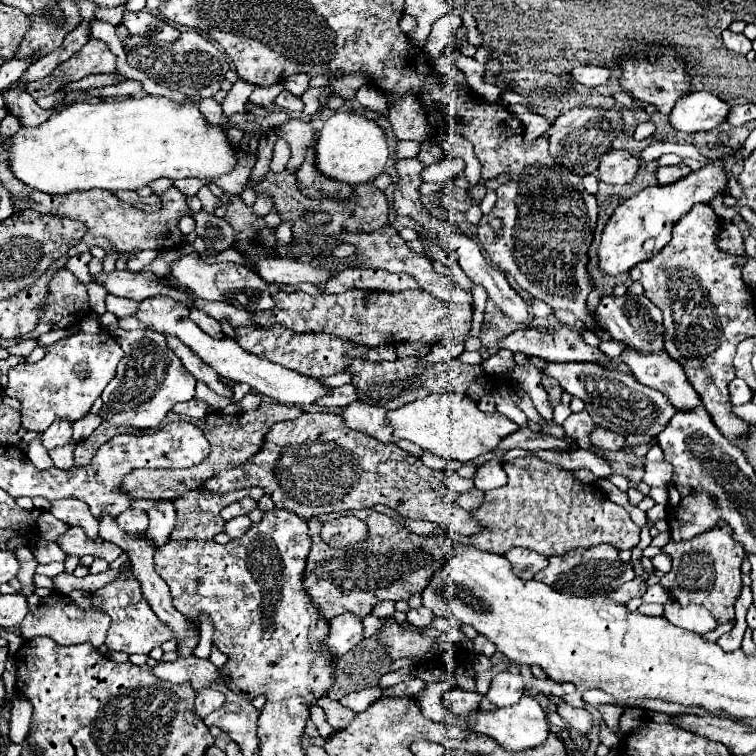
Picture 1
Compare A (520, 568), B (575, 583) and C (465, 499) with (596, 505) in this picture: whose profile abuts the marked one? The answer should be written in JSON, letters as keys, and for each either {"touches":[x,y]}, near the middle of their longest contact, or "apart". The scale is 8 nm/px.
{"A":{"touches":[528,549]},"B":{"touches":[586,547]},"C":{"touches":[481,503]}}

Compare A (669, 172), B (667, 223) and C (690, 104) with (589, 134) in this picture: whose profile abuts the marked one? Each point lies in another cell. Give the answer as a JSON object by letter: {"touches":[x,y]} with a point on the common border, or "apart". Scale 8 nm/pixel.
{"A":"apart","B":"apart","C":"apart"}

